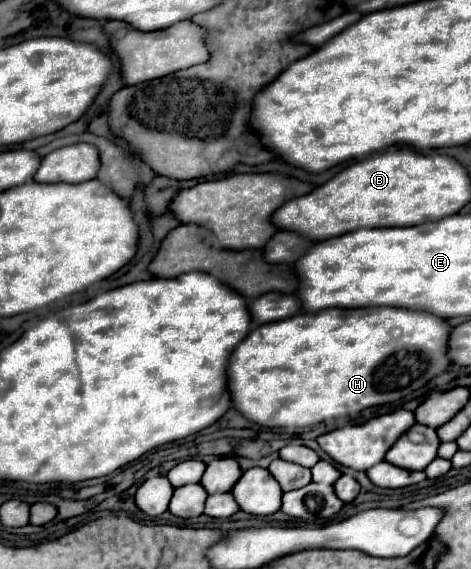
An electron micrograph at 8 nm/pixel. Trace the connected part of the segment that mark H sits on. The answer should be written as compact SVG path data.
M398 307L324 309L320 313L298 313L294 317L284 319L284 321L274 321L272 325L254 327L246 335L246 339L232 351L232 355L228 359L226 375L228 375L228 391L230 391L232 407L242 417L246 417L248 421L264 425L264 427L312 427L312 425L318 425L318 423L322 423L326 419L356 413L356 411L362 411L366 407L394 403L394 401L410 395L418 387L426 385L434 375L448 369L448 357L444 357L444 337L448 337L448 329L450 329L450 325L444 319L436 317L436 315L428 315L428 313L422 313L422 311L410 311L410 309L398 309Z

